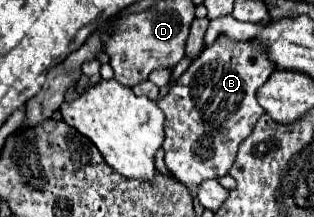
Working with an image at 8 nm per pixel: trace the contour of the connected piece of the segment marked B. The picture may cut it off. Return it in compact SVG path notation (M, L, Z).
M221 36L205 48L175 86L157 100L165 112L165 166L195 196L195 186L205 178L225 176L235 162L239 144L253 132L257 120L265 114L257 104L255 92L273 72L269 60L253 48L253 42L235 42Z

